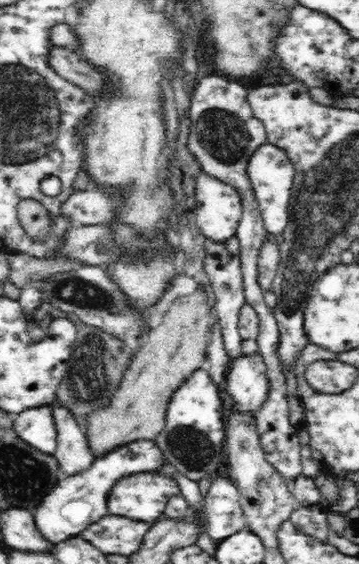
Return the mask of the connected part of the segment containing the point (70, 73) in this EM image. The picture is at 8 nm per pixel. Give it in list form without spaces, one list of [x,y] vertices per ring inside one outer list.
[[[52,46],[47,62],[59,76],[82,87],[89,94],[103,91],[103,74],[95,70],[89,62],[85,62],[81,54],[77,54],[73,49]]]

